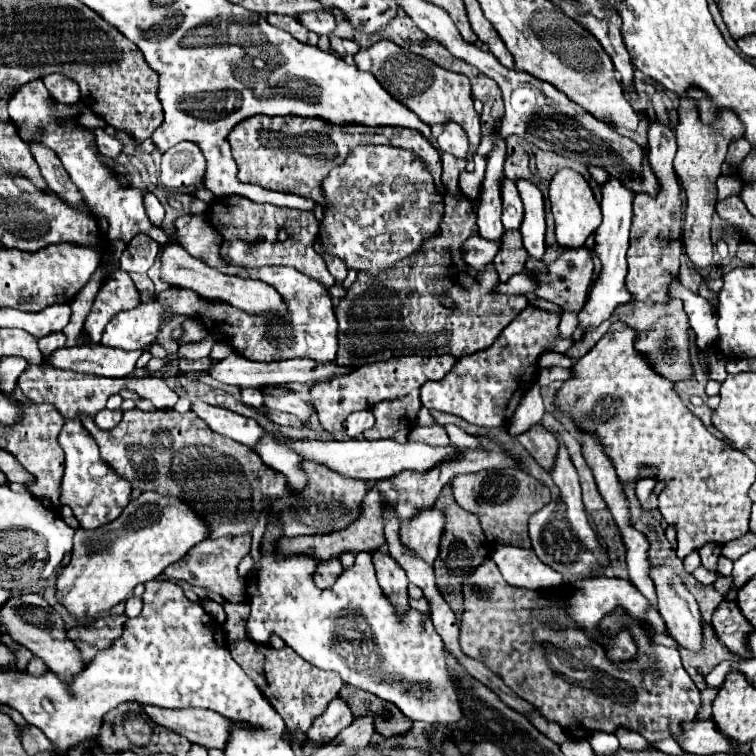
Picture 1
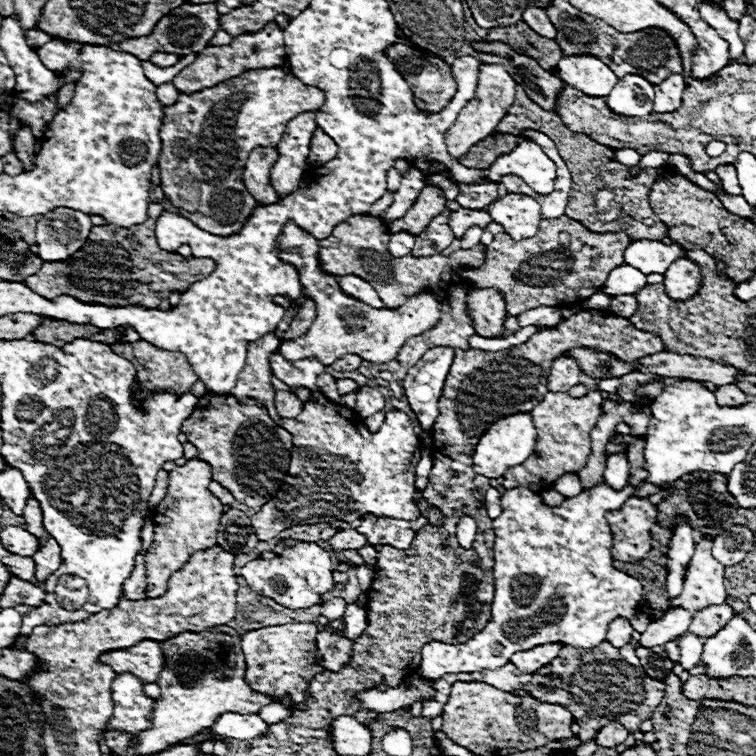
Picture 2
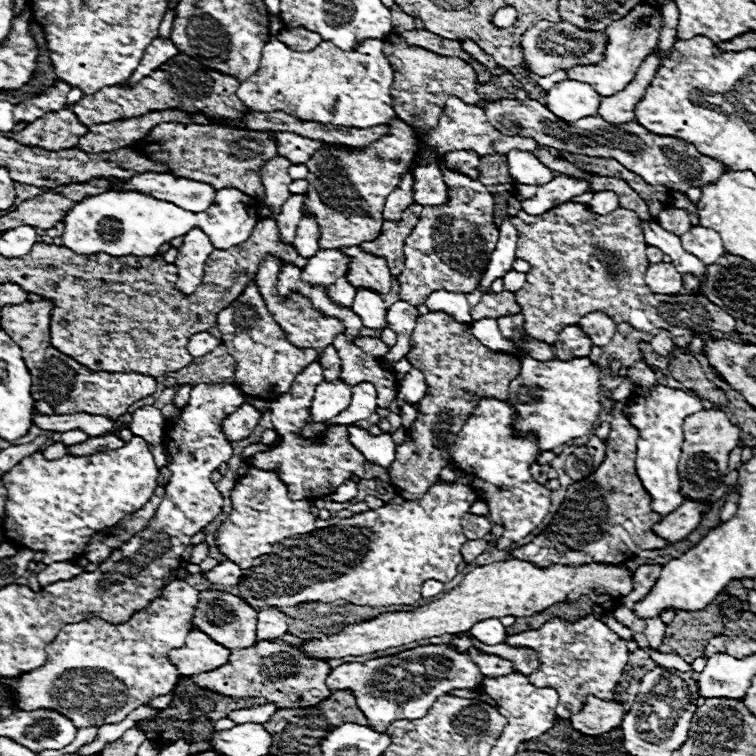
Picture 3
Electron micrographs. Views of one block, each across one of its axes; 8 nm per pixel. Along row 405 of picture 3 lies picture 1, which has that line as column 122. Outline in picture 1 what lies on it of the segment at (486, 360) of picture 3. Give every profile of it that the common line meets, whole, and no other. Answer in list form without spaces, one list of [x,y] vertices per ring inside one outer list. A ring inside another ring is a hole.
[[[134,408],[124,412],[122,422],[108,432],[100,432],[92,420],[82,420],[82,424],[96,440],[102,460],[112,466],[118,476],[124,476],[134,492],[152,490],[162,496],[182,498],[208,524],[208,538],[232,538],[252,532],[262,512],[268,514],[268,520],[274,512],[280,512],[280,516],[284,516],[282,532],[286,536],[326,534],[356,520],[366,494],[362,480],[342,478],[308,460],[304,460],[302,466],[308,486],[304,492],[292,492],[288,490],[288,480],[278,470],[268,468],[252,448],[244,448],[244,444],[236,444],[212,432],[194,412],[142,412]]]

